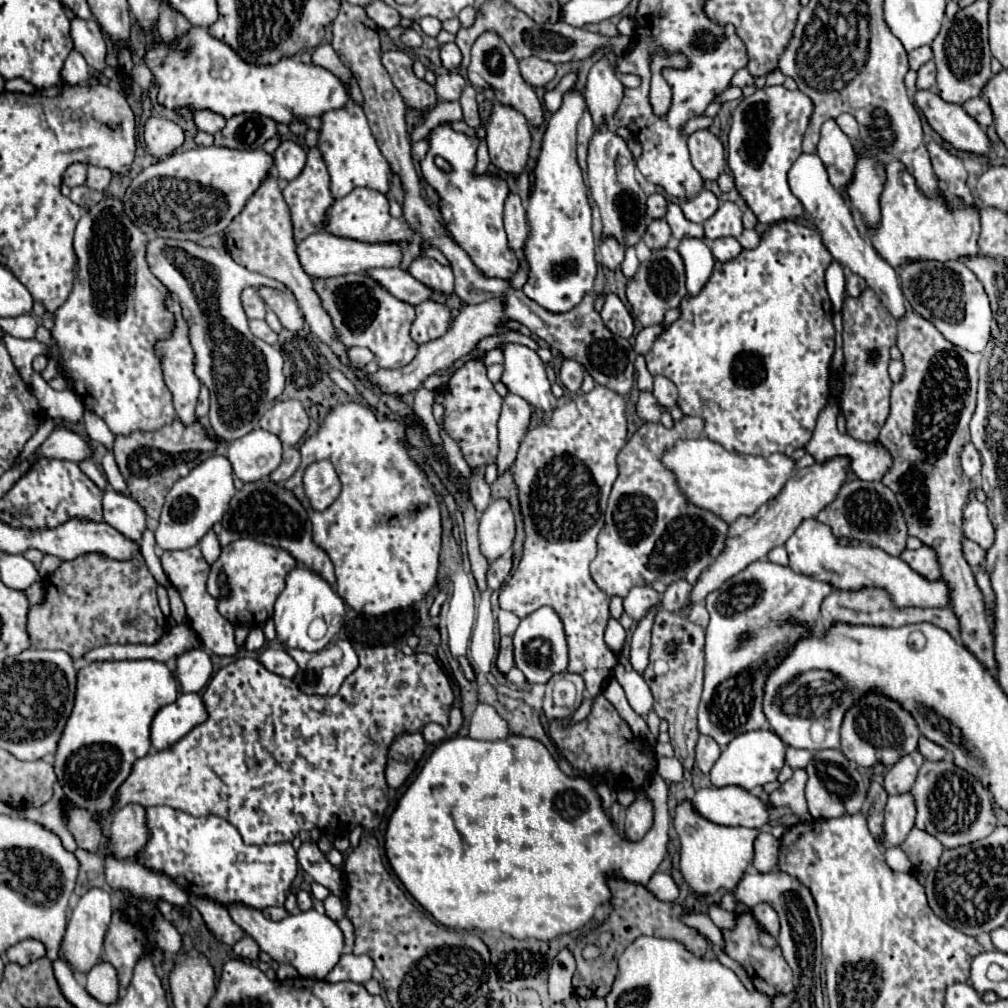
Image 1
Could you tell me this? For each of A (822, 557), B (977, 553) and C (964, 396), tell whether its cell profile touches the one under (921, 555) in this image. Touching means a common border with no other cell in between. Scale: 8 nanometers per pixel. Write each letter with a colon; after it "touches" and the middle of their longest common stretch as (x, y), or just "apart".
A: touches (916, 570)
B: apart
C: touches (936, 557)

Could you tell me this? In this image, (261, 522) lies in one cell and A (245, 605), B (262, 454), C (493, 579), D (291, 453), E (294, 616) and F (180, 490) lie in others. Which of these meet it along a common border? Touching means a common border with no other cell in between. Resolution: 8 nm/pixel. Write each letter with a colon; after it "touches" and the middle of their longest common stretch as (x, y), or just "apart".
A: touches (266, 544)
B: touches (256, 480)
C: apart
D: touches (274, 481)
E: touches (318, 574)
F: touches (229, 505)

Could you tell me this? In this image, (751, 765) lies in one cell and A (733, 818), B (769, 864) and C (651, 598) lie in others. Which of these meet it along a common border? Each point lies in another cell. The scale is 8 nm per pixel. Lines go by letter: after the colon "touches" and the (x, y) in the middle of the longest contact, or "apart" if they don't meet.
A: touches (732, 784)
B: apart
C: apart

